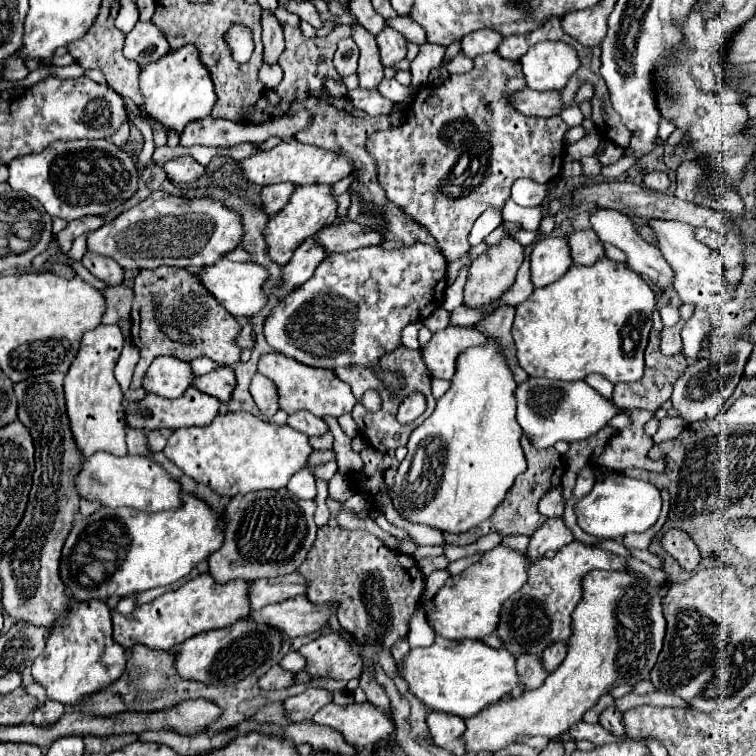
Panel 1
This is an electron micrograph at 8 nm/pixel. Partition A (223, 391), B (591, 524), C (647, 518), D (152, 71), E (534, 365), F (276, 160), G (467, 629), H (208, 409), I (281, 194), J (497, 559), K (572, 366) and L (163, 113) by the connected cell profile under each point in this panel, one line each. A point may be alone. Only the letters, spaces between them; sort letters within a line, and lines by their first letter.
A
B C
D L
E K
F
G J
H
I

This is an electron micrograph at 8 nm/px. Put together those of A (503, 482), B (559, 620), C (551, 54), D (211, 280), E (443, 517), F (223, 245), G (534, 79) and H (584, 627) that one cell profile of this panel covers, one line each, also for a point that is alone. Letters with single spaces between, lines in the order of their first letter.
A E
B
C G
D
F
H

